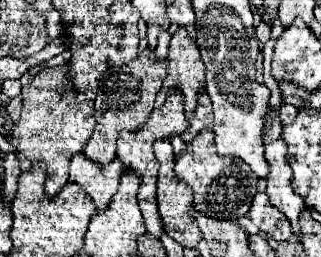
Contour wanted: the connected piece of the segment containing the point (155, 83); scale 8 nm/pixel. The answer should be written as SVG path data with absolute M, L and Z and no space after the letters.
M146 50L146 52L138 54L138 58L132 60L130 64L112 68L106 74L106 78L100 82L98 96L94 100L96 128L84 148L84 156L88 160L92 160L100 166L108 166L116 156L116 140L118 140L120 132L122 130L136 132L136 130L140 130L140 126L144 126L144 122L150 118L150 114L154 110L154 100L156 100L158 92L162 90L162 82L166 78L166 68L168 68L166 60L158 62L154 52Z

